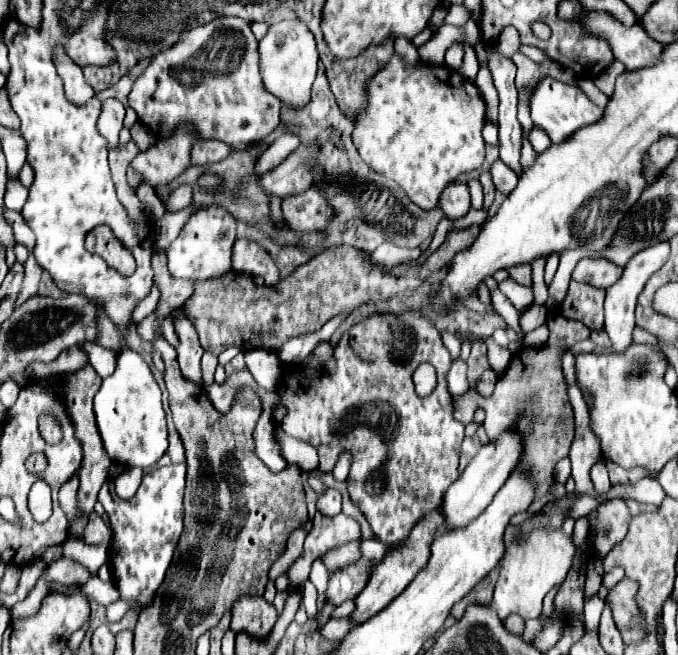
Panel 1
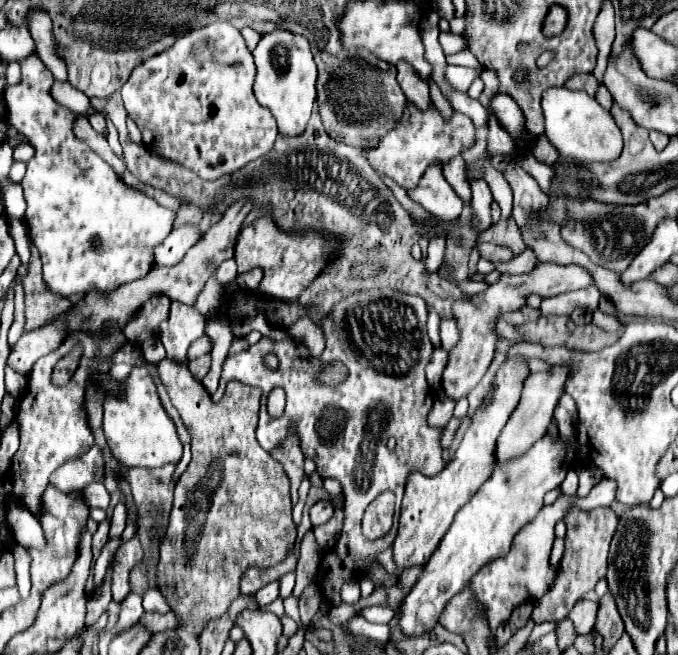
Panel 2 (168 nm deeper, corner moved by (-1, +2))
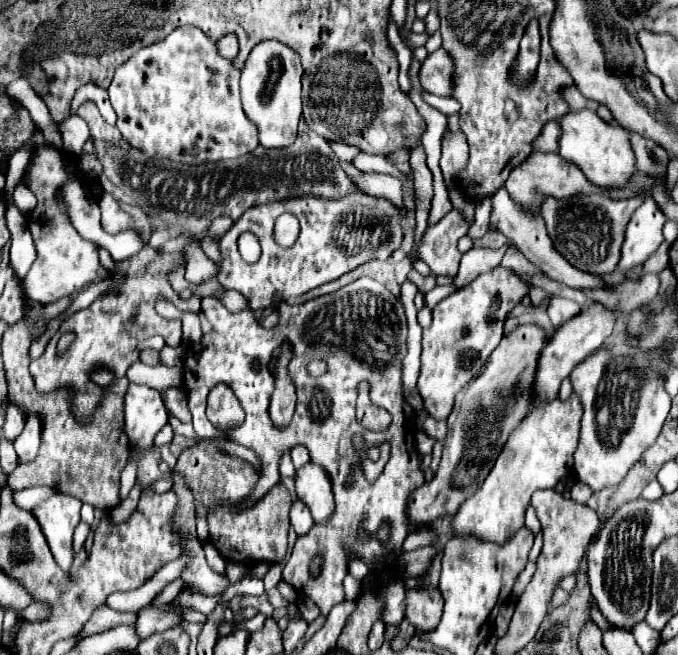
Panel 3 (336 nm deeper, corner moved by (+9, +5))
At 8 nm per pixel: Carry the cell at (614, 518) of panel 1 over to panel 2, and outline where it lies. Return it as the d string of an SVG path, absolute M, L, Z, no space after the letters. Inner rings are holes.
M572 507L564 515L566 523L566 539L564 539L564 555L560 559L560 569L554 577L554 583L550 591L542 597L542 601L536 603L532 611L532 621L536 625L544 621L562 621L574 607L578 599L582 599L586 593L594 591L596 583L606 575L608 569L608 547L612 541L612 535L616 531L618 517L610 507L598 507L592 511L584 511L580 507Z

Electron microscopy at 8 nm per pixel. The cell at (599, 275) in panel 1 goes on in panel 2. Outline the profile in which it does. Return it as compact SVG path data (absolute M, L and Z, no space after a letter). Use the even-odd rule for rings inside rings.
M536 263L536 267L530 273L524 273L524 275L502 273L500 279L494 285L490 285L486 291L474 297L468 297L466 301L454 301L452 315L460 331L460 339L448 351L448 363L442 373L442 389L446 397L452 401L460 401L462 397L468 397L468 393L480 383L480 379L488 371L494 359L496 341L498 341L498 333L494 329L498 315L522 309L530 295L556 297L560 293L584 289L590 285L592 285L592 279L588 279L588 273L582 271L582 267L560 267L554 263Z

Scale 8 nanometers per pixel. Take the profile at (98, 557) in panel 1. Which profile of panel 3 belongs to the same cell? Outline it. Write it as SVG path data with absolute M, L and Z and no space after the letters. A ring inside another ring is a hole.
M128 462L120 476L120 502L128 496L128 492L130 492L132 486L134 486L134 482L136 482L136 464L130 464L130 462Z

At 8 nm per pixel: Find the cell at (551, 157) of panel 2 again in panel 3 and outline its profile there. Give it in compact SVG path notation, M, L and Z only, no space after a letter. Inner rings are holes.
M552 120L550 124L546 124L546 128L542 128L538 140L534 142L534 152L558 152L558 136L558 122Z

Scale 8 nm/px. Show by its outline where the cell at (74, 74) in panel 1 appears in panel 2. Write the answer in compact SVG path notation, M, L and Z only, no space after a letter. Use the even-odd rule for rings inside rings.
M32 11L32 19L28 21L28 31L36 43L38 57L52 71L54 79L66 81L68 79L66 65L56 55L56 43L52 37L52 19L48 19L48 15L44 15L44 11Z

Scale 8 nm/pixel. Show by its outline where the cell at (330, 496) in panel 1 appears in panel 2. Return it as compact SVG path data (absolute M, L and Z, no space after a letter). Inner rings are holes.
M320 499L318 503L314 503L314 505L310 507L310 521L312 521L312 527L324 525L330 517L332 517L332 503L330 503L328 499Z

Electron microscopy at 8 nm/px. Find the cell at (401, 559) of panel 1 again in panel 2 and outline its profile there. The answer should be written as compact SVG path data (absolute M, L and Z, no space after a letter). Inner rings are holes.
M524 357L506 359L496 371L490 391L484 395L486 407L478 409L476 415L470 419L470 425L454 459L432 479L420 473L408 477L400 513L400 529L394 541L394 561L398 569L412 569L416 565L426 563L432 551L438 547L444 533L448 531L456 511L460 511L460 507L468 503L468 499L480 489L480 485L490 479L496 467L496 439L508 423L508 417L516 409L524 379L528 375L530 369Z

